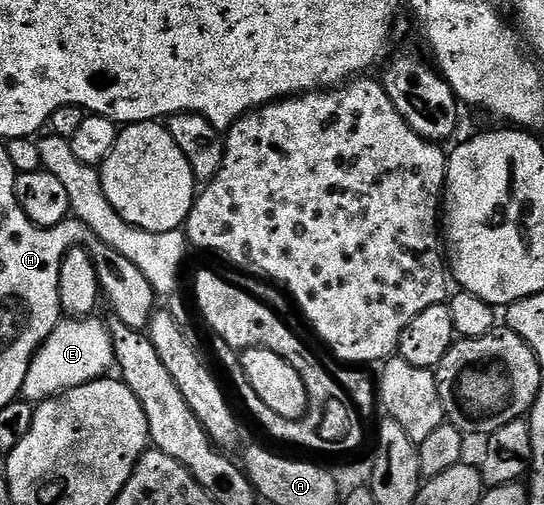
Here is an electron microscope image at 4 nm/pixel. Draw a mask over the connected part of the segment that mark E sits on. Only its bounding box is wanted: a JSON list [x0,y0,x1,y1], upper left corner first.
[21,316,114,404]

